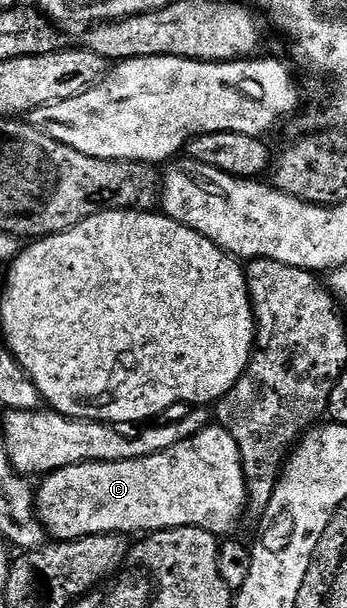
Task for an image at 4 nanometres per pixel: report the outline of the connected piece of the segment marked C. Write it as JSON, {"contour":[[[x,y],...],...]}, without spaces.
{"contour":[[[216,423],[210,424],[209,428],[203,431],[199,431],[194,437],[190,437],[188,441],[180,441],[175,443],[175,447],[167,447],[167,451],[162,453],[147,455],[130,461],[85,461],[82,465],[72,465],[71,467],[57,469],[48,474],[42,481],[45,482],[42,483],[41,490],[38,488],[35,493],[35,509],[39,514],[40,524],[42,521],[49,528],[50,534],[48,536],[59,541],[75,541],[79,537],[94,537],[100,533],[123,533],[126,535],[141,533],[140,535],[148,535],[159,529],[178,529],[179,527],[199,527],[203,531],[214,535],[222,535],[221,533],[229,535],[232,534],[229,532],[240,523],[241,516],[247,513],[249,503],[239,447],[235,447],[235,439],[231,439],[231,435],[227,430]]]}

